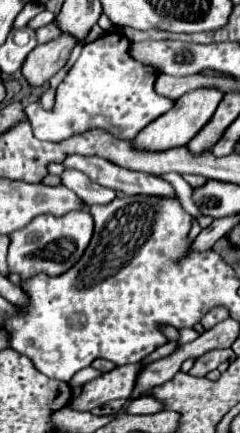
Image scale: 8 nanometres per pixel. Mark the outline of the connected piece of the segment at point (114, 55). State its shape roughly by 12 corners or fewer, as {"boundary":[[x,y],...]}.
{"boundary":[[108,33],[56,89],[28,103],[37,139],[92,127],[134,139],[174,101],[156,69]]}

